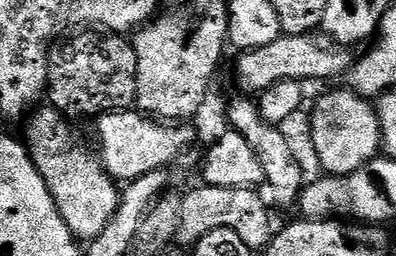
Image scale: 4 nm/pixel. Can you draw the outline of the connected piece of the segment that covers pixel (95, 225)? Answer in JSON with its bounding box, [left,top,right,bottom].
[27,108,121,238]

